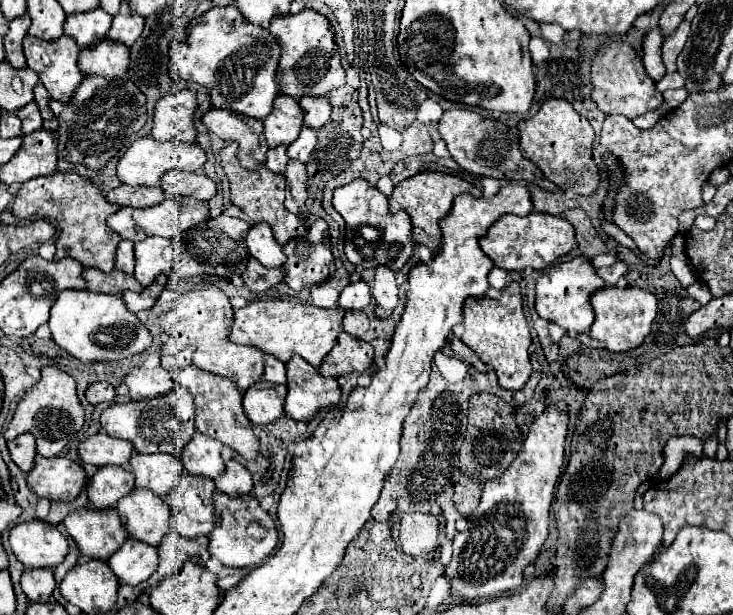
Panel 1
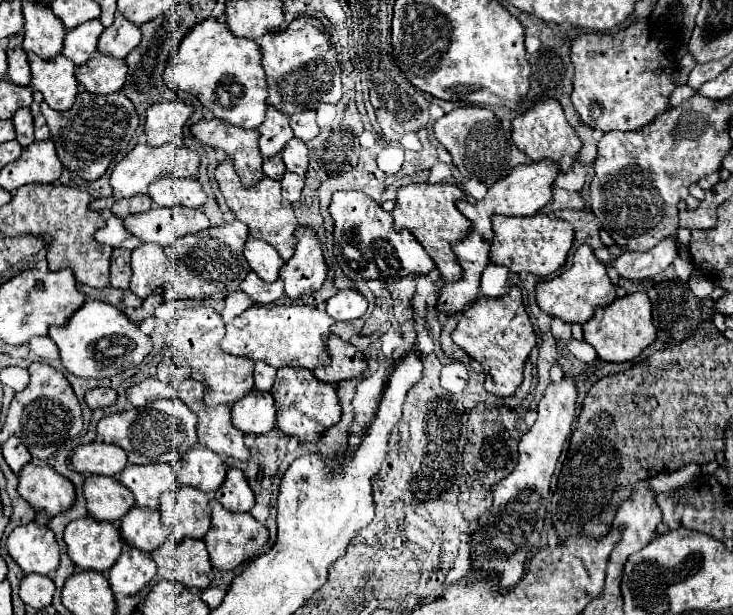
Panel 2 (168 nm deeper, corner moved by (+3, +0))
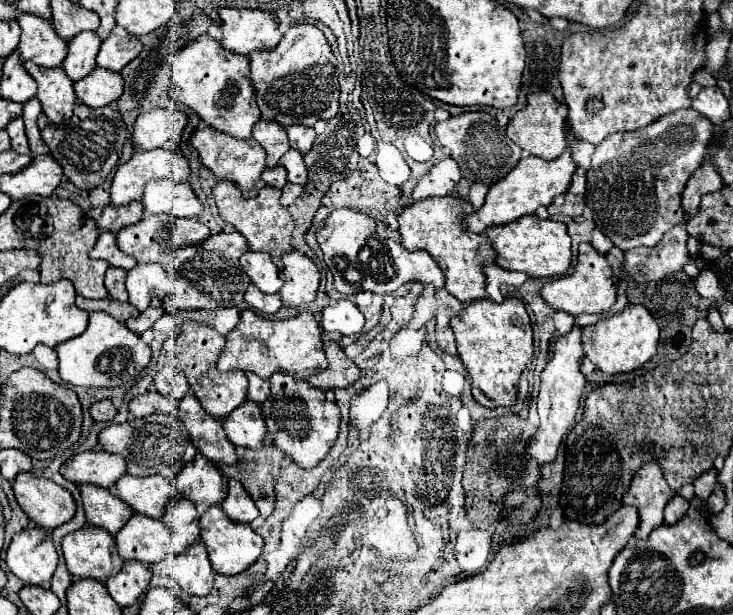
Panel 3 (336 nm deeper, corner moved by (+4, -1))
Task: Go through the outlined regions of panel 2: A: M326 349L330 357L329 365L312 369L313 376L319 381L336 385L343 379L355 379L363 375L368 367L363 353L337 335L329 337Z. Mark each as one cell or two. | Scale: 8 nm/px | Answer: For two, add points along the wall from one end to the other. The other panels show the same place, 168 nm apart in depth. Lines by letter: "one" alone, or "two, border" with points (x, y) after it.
A: one

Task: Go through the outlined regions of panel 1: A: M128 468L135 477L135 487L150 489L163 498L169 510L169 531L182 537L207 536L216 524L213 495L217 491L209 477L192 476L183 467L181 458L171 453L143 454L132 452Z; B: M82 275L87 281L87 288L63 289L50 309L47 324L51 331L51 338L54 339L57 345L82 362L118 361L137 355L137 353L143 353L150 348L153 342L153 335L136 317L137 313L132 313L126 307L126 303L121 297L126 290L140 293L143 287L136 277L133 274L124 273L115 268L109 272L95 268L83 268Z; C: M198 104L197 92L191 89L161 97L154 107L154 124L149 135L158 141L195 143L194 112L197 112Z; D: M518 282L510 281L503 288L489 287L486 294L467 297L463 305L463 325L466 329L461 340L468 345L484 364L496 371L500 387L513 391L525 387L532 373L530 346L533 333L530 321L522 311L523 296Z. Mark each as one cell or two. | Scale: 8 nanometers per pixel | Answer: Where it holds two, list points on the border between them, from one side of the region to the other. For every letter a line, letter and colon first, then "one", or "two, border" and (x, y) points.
A: two, border (184, 469), (180, 473), (176, 484), (164, 498)
B: two, border (87, 289), (97, 292), (109, 292), (120, 296)
C: one
D: one

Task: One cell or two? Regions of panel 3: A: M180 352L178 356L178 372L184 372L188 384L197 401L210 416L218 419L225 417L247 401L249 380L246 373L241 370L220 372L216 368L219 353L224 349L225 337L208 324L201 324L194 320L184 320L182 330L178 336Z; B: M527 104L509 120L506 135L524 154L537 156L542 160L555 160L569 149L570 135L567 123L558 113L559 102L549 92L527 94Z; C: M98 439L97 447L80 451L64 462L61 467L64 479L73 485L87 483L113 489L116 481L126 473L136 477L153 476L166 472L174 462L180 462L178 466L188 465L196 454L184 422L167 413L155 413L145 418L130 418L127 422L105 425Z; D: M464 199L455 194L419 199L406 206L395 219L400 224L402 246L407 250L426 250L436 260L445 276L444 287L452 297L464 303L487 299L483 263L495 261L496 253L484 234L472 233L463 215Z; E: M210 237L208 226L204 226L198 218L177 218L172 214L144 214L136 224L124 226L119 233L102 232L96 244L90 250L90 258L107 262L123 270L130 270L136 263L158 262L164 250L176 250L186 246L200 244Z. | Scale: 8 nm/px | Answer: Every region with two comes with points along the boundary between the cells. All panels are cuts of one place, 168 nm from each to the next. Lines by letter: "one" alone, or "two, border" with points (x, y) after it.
A: one
B: one
C: two, border (98, 446), (109, 452), (120, 454), (124, 458), (127, 472)
D: one
E: two, border (117, 233), (115, 236), (117, 245), (137, 262)

